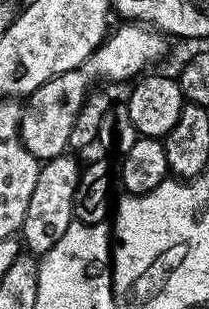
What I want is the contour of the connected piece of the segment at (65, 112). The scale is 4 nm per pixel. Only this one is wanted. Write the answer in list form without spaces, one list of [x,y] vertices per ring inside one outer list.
[[[122,23],[118,30],[111,32],[79,69],[73,69],[63,77],[53,77],[46,85],[25,98],[22,105],[22,118],[18,128],[24,147],[39,163],[51,161],[67,152],[72,125],[86,96],[97,81],[107,77],[110,81],[126,81],[137,78],[149,61],[158,61],[166,53],[167,38],[157,29],[141,23]]]

